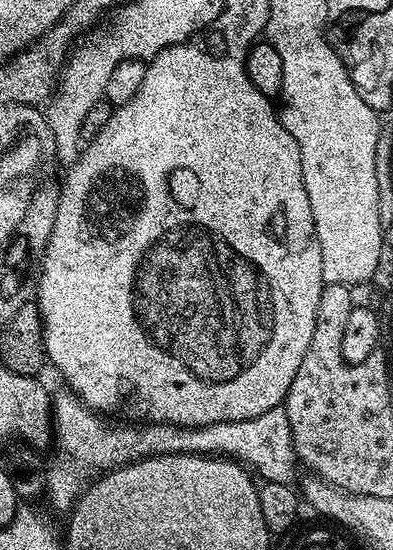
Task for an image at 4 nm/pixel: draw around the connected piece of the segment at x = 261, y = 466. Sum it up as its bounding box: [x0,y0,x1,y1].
[45,392,295,512]

